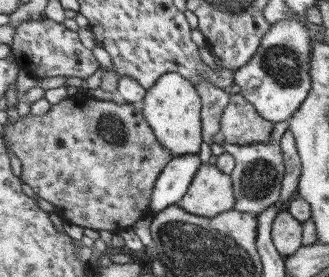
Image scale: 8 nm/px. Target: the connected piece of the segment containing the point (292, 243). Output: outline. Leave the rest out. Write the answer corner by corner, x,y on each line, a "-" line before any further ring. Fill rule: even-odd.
282,209
272,223
271,237
273,246
284,258
295,254
302,247
302,223

